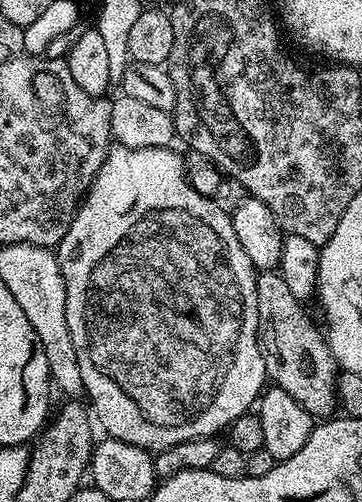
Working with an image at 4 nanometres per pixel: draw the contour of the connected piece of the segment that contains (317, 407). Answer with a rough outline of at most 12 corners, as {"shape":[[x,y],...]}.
{"shape":[[280,271],[257,272],[266,377],[334,415],[337,359]]}

